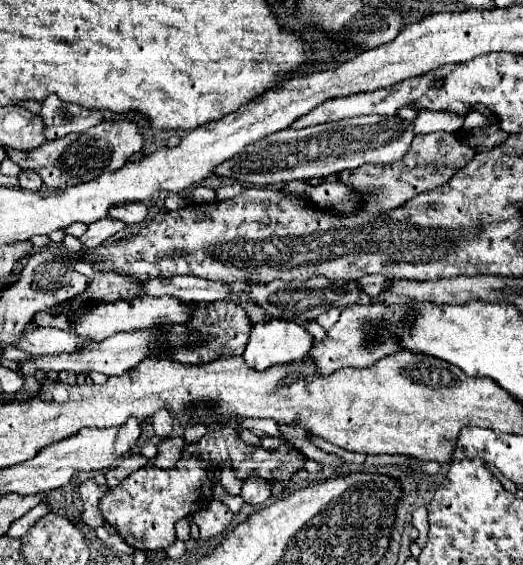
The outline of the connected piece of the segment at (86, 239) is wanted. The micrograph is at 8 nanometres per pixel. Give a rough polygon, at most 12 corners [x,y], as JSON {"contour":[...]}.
{"contour":[[114,218],[92,222],[80,236],[86,248],[110,240],[124,224]]}

